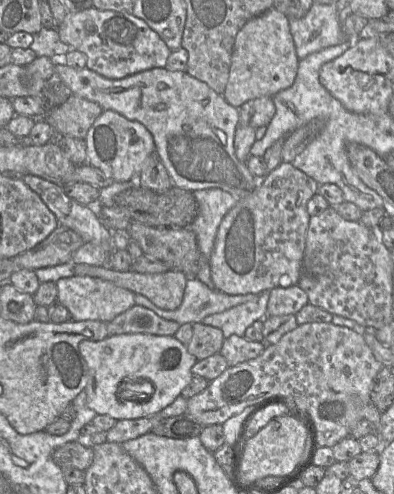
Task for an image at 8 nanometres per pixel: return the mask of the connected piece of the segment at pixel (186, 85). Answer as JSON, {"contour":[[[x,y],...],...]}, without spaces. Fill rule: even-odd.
{"contour":[[[57,61],[55,77],[67,86],[72,94],[97,103],[103,111],[113,110],[129,120],[142,123],[153,135],[156,152],[173,186],[189,191],[219,188],[237,199],[250,195],[258,186],[260,179],[250,172],[246,162],[240,161],[235,153],[234,138],[239,125],[239,109],[230,105],[223,95],[215,92],[205,82],[190,76],[186,71],[153,68],[123,79],[108,79],[87,67],[75,69],[63,61]]]}

